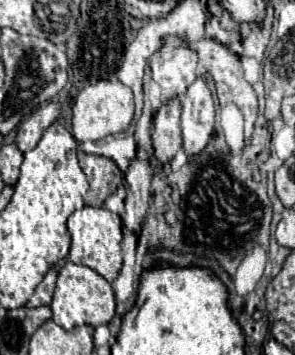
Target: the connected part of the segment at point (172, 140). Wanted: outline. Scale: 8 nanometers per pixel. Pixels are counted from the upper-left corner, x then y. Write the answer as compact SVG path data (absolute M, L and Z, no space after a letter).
M174 98L168 104L162 104L154 116L154 132L152 132L154 156L160 164L168 164L174 160L176 152L182 146L180 138L180 102Z

